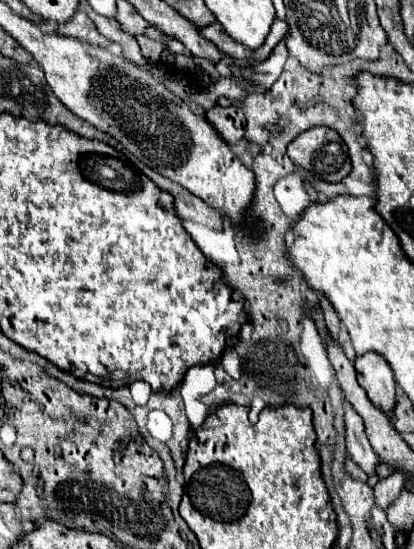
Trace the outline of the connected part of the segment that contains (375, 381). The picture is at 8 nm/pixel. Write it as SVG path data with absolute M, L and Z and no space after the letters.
M366 352L366 356L356 356L354 366L356 366L358 382L368 392L370 400L378 404L378 408L382 408L388 416L392 416L396 380L386 360L382 360L382 356L374 352Z

